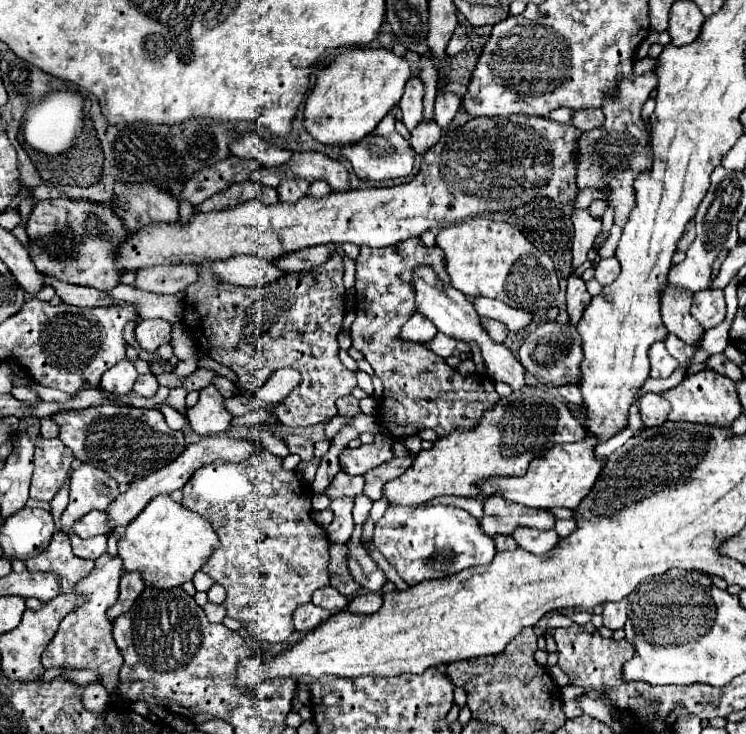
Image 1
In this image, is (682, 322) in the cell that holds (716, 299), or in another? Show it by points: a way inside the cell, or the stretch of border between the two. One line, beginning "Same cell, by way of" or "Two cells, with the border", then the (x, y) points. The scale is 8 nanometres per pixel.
Two cells, with the border (693, 294), (692, 306), (690, 309), (692, 317), (695, 318), (696, 321), (699, 321), (700, 325), (706, 331)

